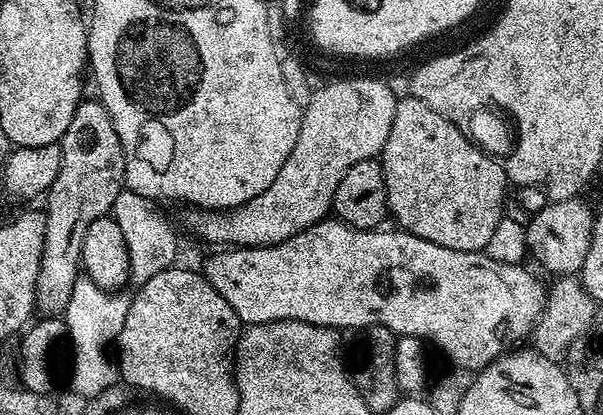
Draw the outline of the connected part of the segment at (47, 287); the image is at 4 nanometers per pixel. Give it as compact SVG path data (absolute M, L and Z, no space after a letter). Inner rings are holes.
M80 101L77 112L73 112L73 120L69 120L69 128L65 128L58 143L61 168L57 168L57 180L53 180L45 195L45 244L35 293L36 311L43 316L66 315L69 296L73 296L75 281L81 276L85 232L93 220L112 213L127 180L125 152L109 112L102 102L87 101Z

